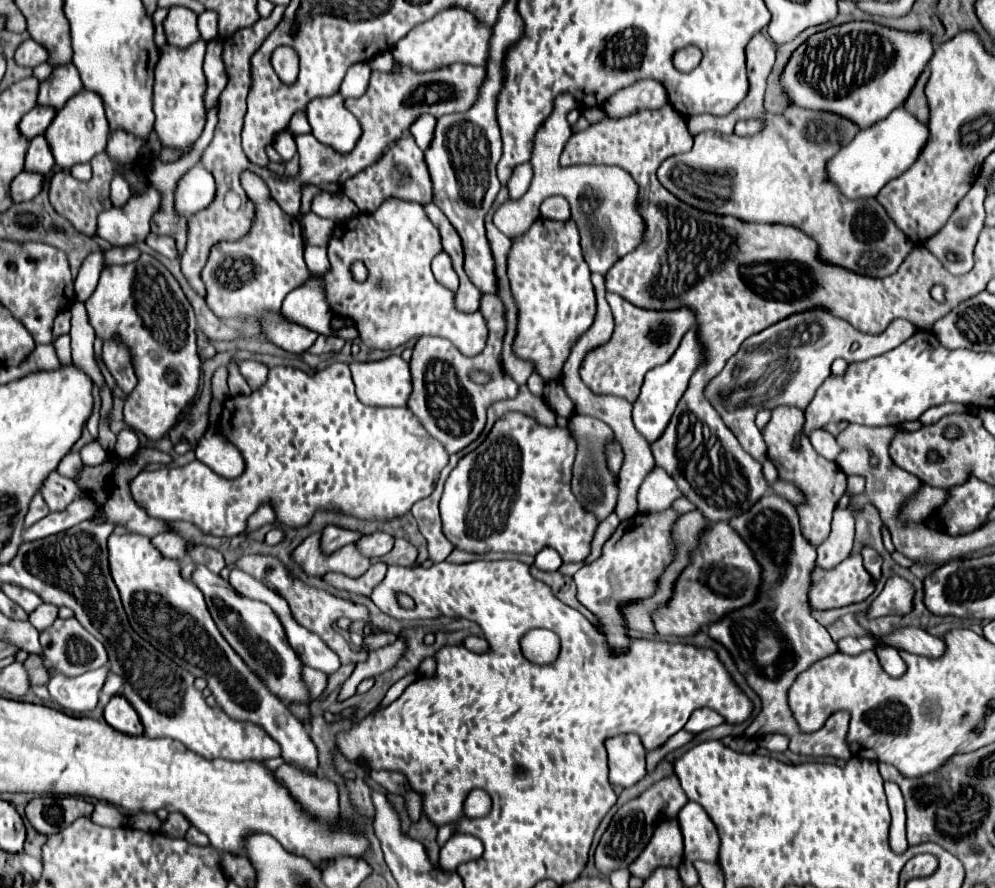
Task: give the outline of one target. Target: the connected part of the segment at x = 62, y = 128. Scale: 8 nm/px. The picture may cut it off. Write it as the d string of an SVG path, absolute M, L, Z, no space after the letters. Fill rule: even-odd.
M83 88L61 110L57 110L57 116L51 122L51 128L47 128L45 136L47 140L51 140L51 150L55 152L57 166L71 168L75 164L91 162L93 156L105 150L107 138L109 138L109 124L105 120L103 102L95 92Z

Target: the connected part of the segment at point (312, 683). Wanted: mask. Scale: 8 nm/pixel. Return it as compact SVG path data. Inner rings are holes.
M303 668L303 680L311 688L311 698L321 696L325 686L327 686L327 674L313 670L313 668Z

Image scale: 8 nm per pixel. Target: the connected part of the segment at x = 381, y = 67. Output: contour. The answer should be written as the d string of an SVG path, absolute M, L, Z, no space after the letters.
M381 52L379 56L375 56L375 60L369 62L369 66L377 72L385 72L385 74L391 74L395 72L395 68L399 66L399 62L393 58L391 52Z

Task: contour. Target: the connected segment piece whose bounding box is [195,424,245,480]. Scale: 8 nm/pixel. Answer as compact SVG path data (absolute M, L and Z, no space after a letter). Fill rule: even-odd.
M219 426L207 428L195 448L195 456L199 462L209 466L223 478L237 478L245 470L245 462L241 452L219 432Z

